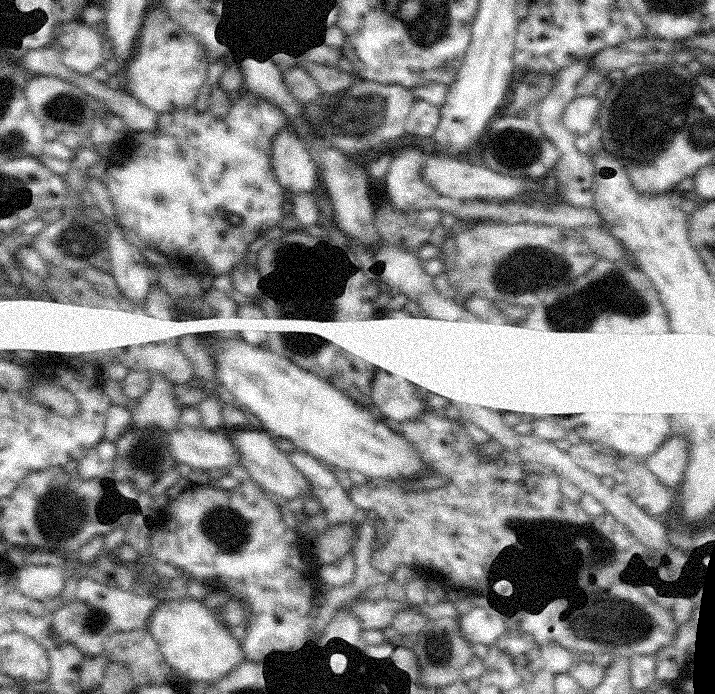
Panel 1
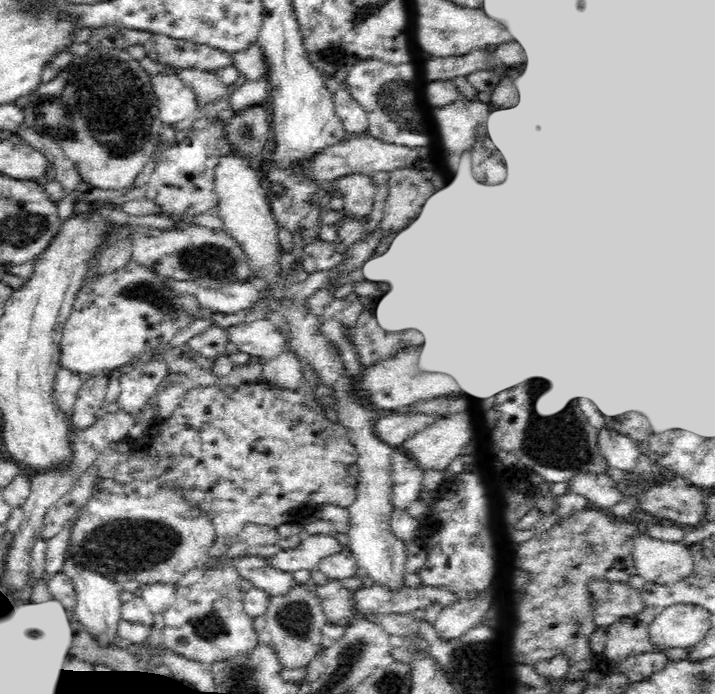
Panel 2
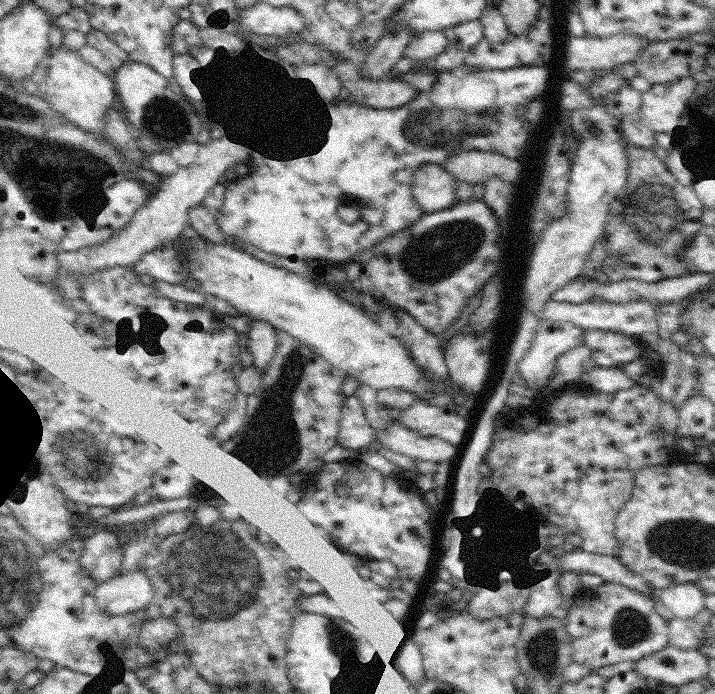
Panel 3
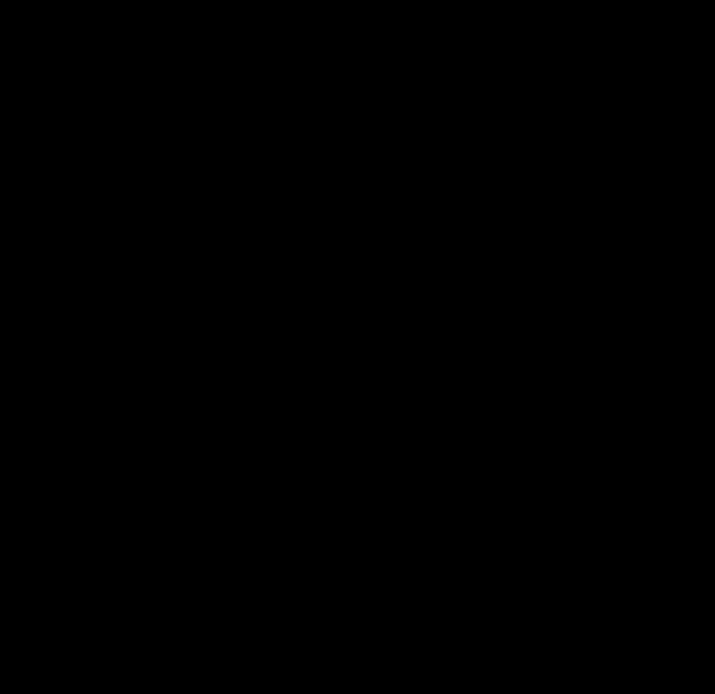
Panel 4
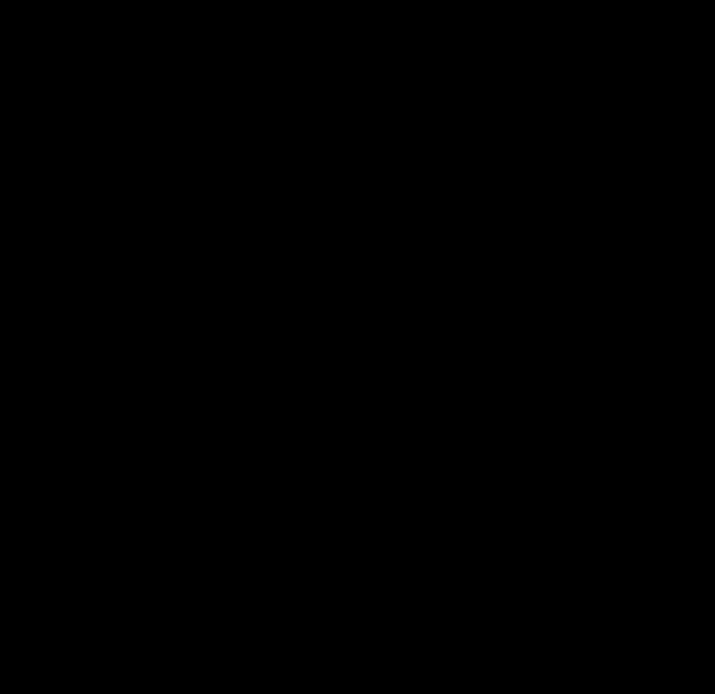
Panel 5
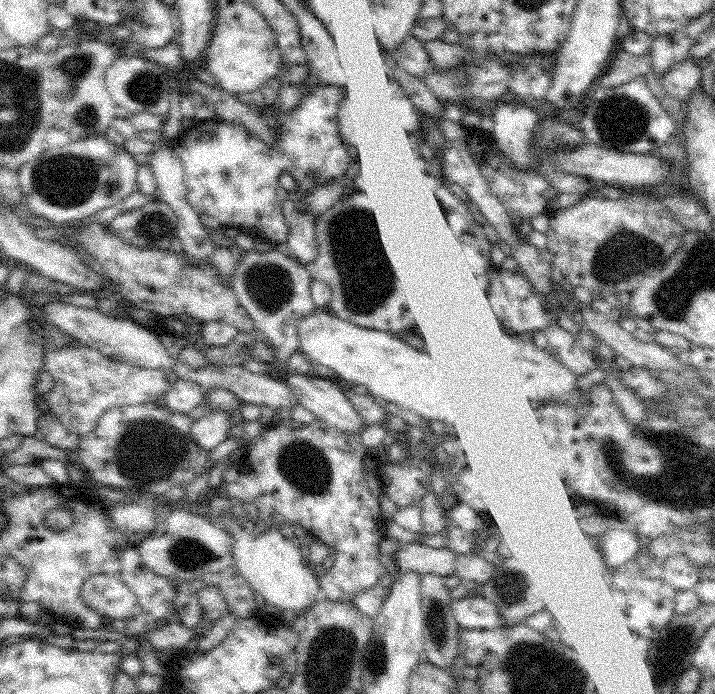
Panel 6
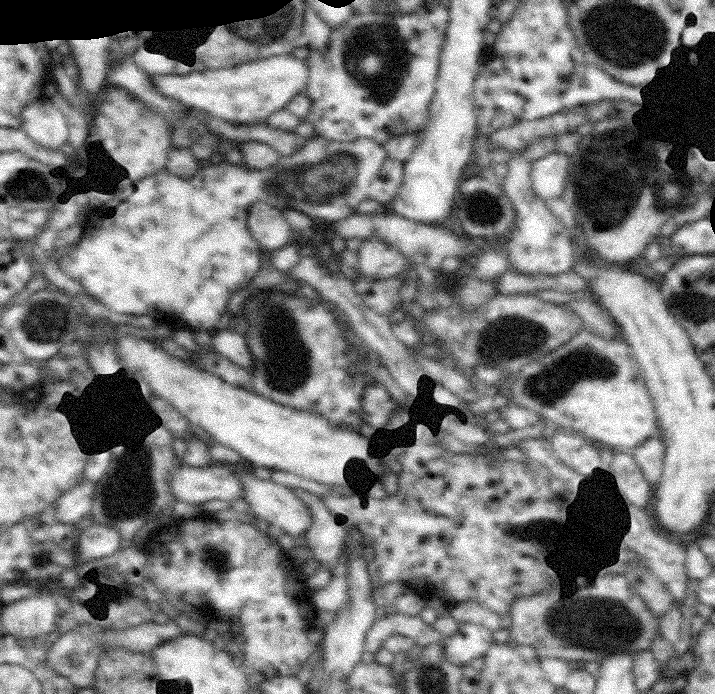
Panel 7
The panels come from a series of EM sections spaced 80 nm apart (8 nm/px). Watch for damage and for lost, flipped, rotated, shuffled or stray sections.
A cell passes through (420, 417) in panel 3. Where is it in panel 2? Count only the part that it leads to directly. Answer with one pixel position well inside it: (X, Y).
(394, 428)

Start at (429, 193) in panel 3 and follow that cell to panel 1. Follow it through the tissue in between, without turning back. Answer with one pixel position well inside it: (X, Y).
(295, 170)

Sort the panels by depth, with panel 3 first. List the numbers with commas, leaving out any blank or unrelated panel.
3, 2, 7, 1, 6

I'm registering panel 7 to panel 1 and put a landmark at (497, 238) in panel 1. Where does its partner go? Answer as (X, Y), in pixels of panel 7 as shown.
(470, 308)

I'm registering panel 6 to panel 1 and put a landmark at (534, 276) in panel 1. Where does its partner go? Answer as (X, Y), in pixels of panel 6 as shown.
(633, 261)

